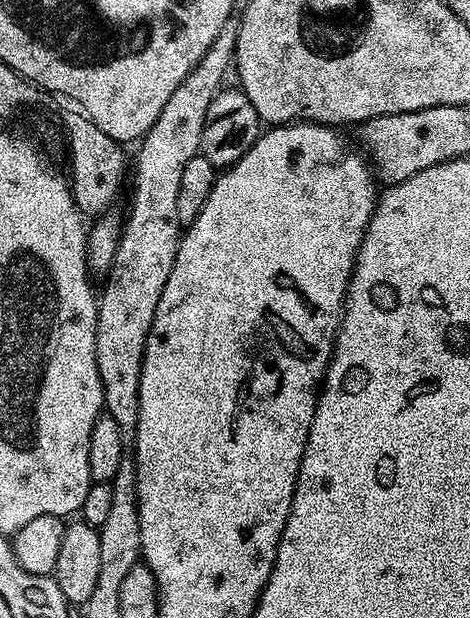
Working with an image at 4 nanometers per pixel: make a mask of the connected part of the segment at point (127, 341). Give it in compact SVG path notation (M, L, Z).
M234 22L228 23L219 30L217 37L213 41L213 45L209 45L209 49L205 53L205 57L201 57L201 61L197 61L195 68L189 73L189 77L185 77L185 81L181 81L181 85L177 85L177 89L173 89L173 97L169 97L169 101L165 101L165 109L161 109L161 117L157 117L157 121L153 121L153 125L147 130L147 134L143 136L138 144L139 152L133 155L133 175L135 171L135 180L131 183L131 208L127 211L127 219L122 220L121 230L119 233L119 244L117 245L117 253L113 257L110 267L105 272L107 284L104 285L103 291L98 296L97 302L99 312L97 313L97 333L95 334L95 352L97 353L97 373L101 377L101 385L103 386L103 405L105 414L113 417L113 421L117 421L117 425L121 425L121 437L124 444L131 445L135 442L135 426L137 425L137 413L139 412L139 386L141 385L141 361L145 353L145 345L149 337L149 329L153 325L153 317L157 313L157 301L161 301L161 289L165 289L165 281L169 281L169 273L173 269L173 261L175 254L179 248L179 240L181 238L181 224L177 221L177 192L181 186L181 173L185 169L185 165L191 160L194 155L200 154L199 146L201 145L201 133L205 129L205 117L209 113L209 105L213 101L213 97L224 86L223 78L227 75L227 70L232 70L235 62L235 42L237 41L238 26Z

